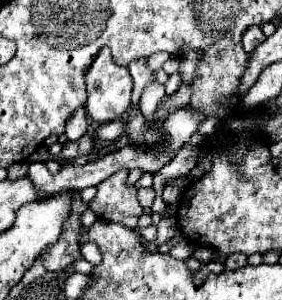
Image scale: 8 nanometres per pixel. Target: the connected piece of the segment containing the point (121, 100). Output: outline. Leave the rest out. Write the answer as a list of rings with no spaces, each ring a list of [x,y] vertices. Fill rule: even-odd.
[[[106,46],[98,52],[94,62],[86,70],[86,88],[86,112],[98,124],[106,124],[120,118],[130,106],[130,72],[128,68],[114,64]]]

